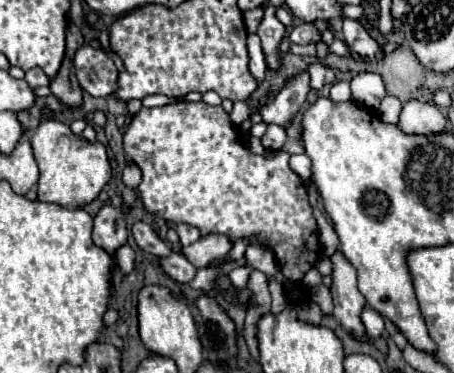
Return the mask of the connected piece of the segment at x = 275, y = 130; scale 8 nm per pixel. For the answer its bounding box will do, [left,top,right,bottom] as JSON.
[261,126,287,150]

